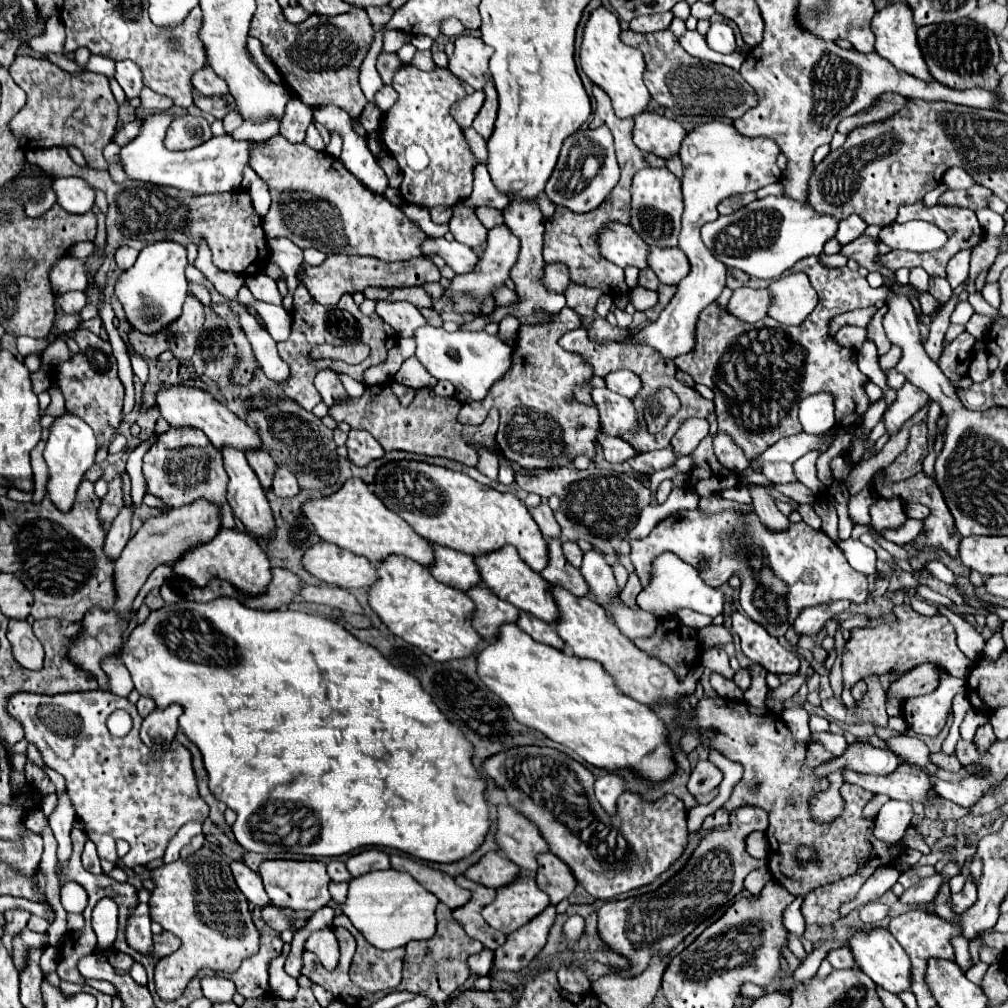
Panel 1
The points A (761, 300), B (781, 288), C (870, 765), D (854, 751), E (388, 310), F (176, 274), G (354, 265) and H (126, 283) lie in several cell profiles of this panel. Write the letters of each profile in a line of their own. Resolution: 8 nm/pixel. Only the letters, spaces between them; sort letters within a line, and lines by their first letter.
A
B
C D
E
F H
G

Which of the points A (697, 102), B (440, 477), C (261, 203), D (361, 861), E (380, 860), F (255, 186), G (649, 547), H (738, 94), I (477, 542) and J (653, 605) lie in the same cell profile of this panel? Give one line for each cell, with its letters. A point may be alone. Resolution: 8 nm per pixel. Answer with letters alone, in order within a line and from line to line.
A H
B I
C F
D E
G
J

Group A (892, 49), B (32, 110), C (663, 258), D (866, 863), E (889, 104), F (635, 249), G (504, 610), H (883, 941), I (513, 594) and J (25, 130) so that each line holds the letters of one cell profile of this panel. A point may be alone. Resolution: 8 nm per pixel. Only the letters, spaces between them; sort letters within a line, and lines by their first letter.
A
B J
C
D
E
F
G
H
I

